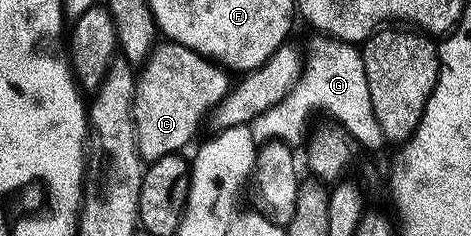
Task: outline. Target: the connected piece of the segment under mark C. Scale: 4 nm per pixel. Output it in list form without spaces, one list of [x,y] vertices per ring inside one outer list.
[[[196,50],[186,51],[189,52],[185,55],[185,67],[181,63],[173,63],[169,55],[157,53],[152,56],[151,63],[161,67],[161,76],[153,87],[153,95],[147,96],[145,103],[138,102],[133,113],[138,138],[137,151],[146,164],[184,152],[184,147],[196,137],[197,126],[205,111],[212,112],[229,96],[231,82],[224,71],[226,68],[216,67],[211,60],[196,55],[201,54]]]

